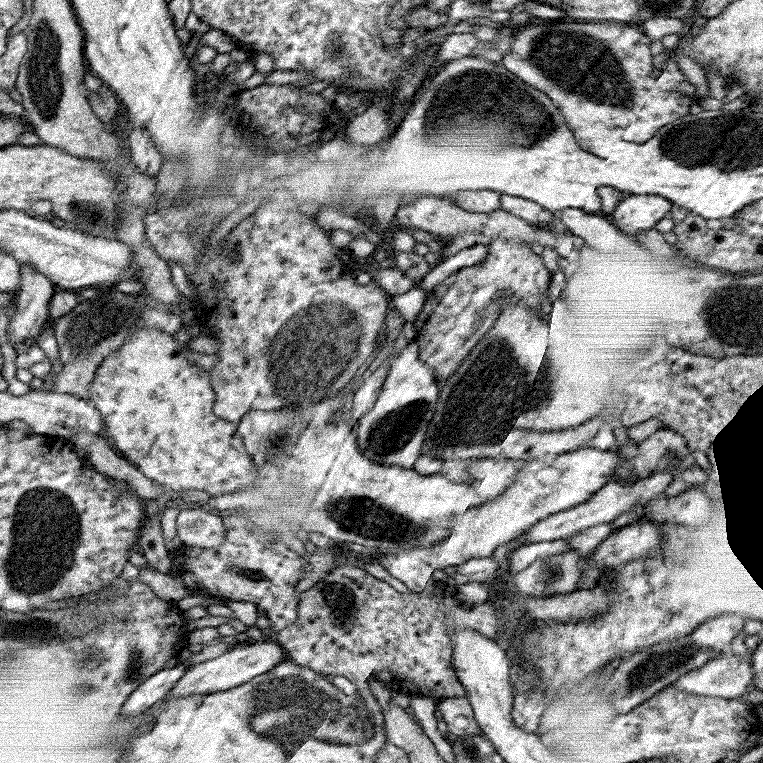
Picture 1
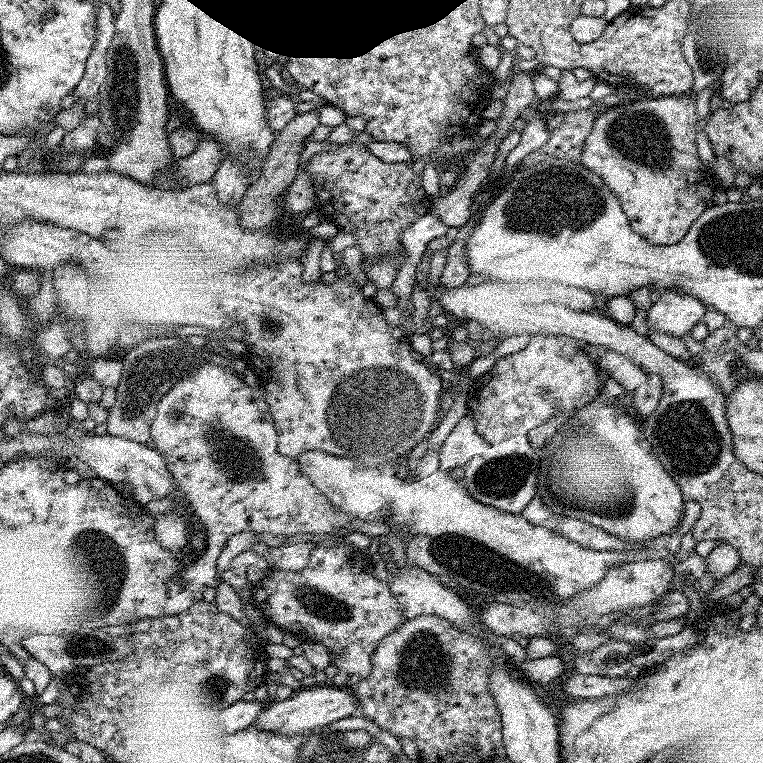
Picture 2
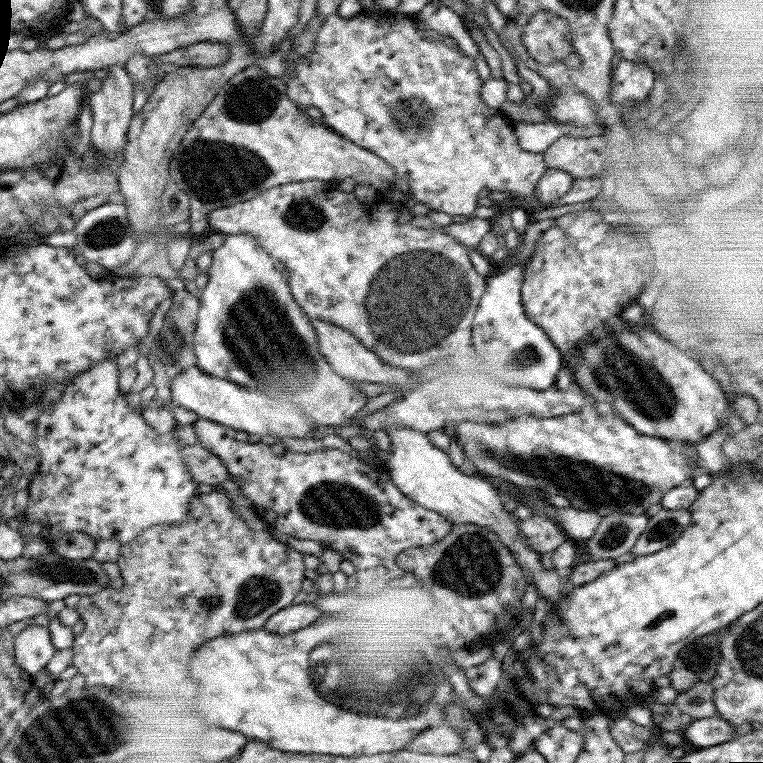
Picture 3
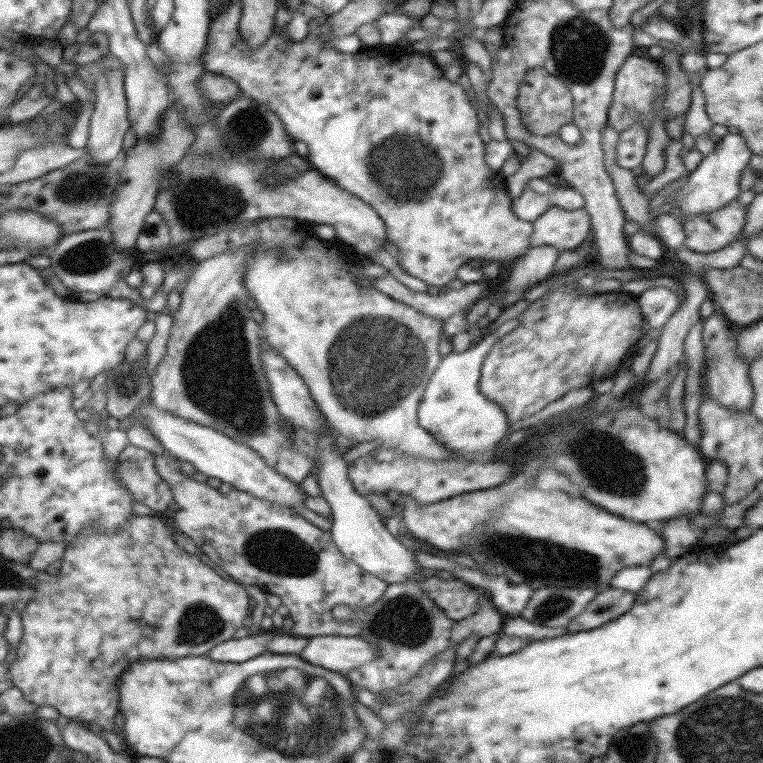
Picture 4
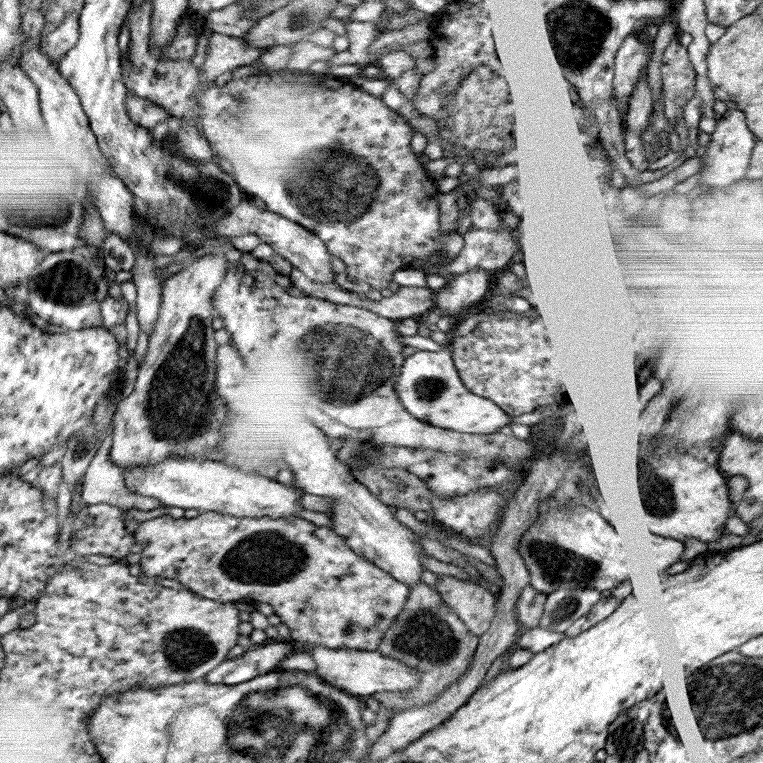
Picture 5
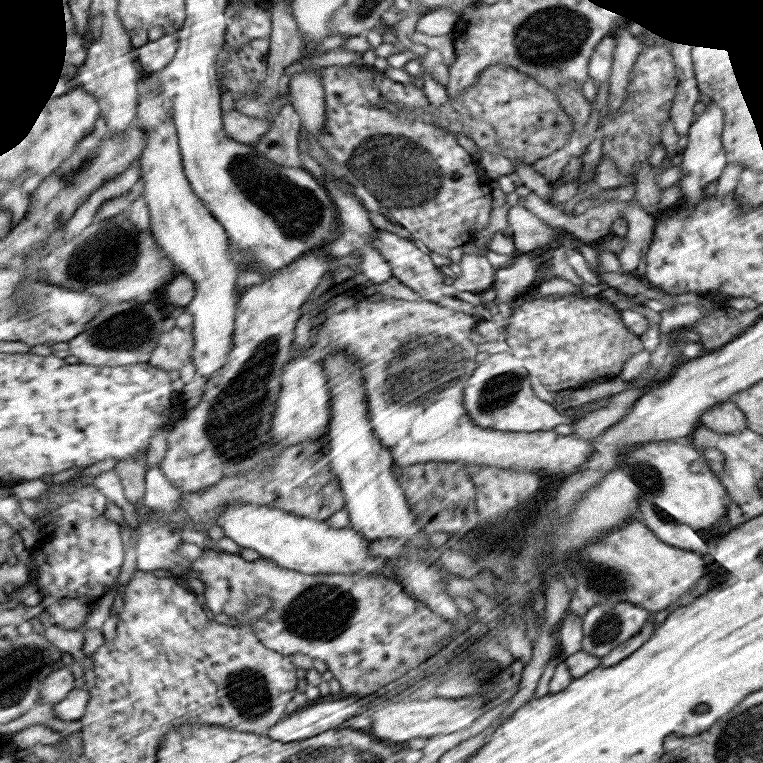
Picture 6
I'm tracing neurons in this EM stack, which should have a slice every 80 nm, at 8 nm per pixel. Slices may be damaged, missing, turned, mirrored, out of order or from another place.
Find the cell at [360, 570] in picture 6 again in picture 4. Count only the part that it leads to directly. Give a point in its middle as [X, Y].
[214, 454]

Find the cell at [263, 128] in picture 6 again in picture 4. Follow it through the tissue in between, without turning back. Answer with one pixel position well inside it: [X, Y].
[219, 89]

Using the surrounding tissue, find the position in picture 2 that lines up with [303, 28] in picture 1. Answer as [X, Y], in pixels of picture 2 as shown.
[395, 104]

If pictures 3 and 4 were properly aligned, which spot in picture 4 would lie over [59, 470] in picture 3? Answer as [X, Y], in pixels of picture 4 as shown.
[11, 471]

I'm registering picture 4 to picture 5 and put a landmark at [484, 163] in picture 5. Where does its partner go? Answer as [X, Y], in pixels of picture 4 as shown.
[542, 152]

